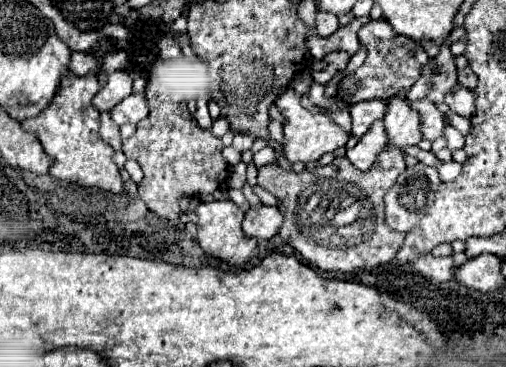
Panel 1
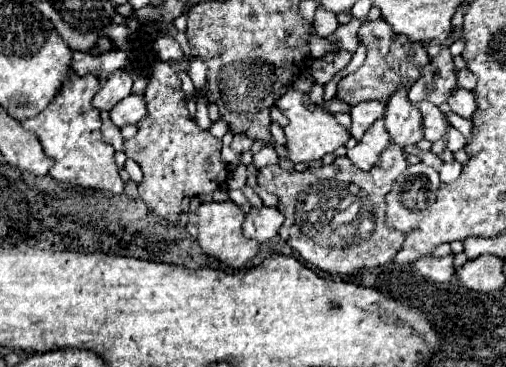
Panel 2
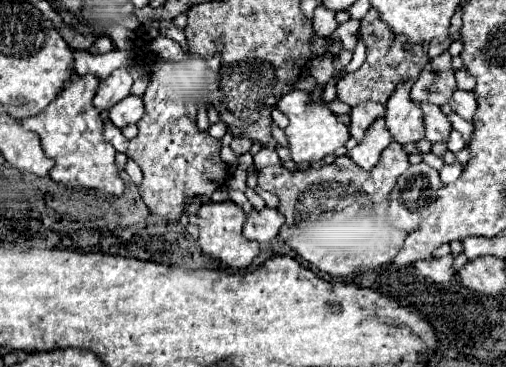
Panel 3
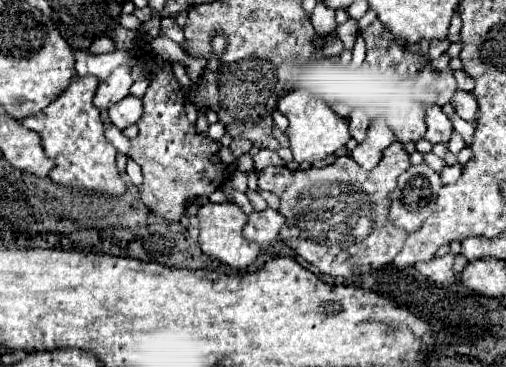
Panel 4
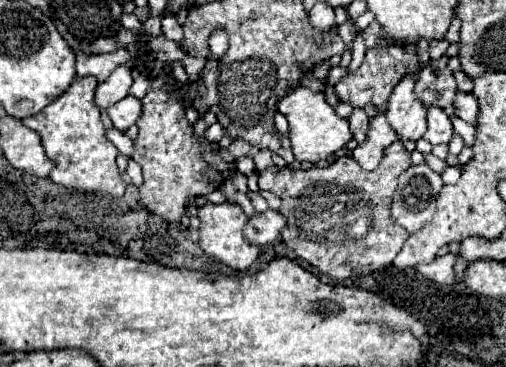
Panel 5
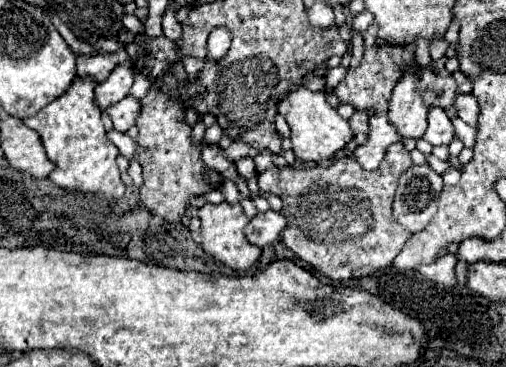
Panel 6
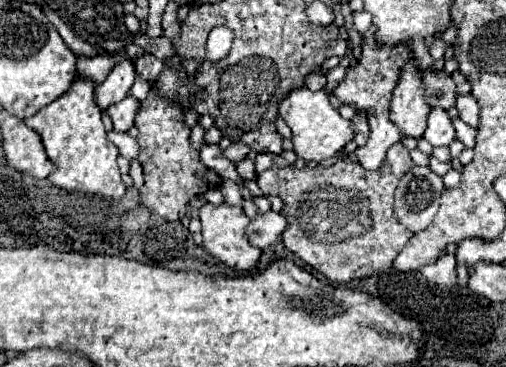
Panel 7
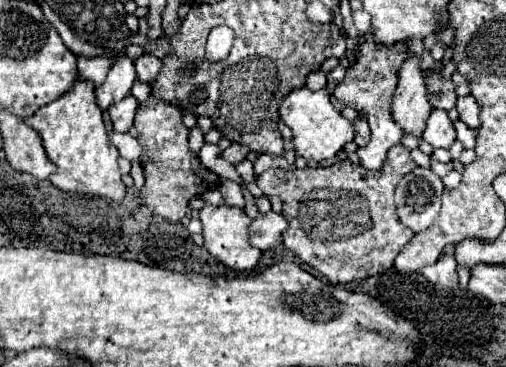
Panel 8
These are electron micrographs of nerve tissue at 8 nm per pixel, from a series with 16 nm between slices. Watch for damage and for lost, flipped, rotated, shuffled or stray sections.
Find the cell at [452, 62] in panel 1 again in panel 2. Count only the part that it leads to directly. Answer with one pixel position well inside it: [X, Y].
[438, 80]

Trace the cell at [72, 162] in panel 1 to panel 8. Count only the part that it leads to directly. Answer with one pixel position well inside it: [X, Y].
[72, 129]

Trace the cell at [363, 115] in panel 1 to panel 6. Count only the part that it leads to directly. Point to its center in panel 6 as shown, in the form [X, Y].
[359, 123]

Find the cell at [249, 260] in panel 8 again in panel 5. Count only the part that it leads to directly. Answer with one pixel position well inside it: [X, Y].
[222, 236]

